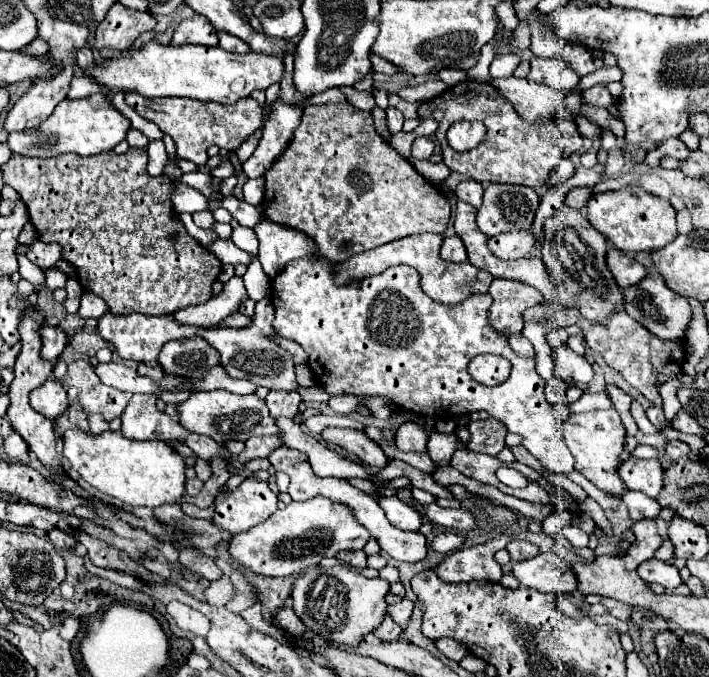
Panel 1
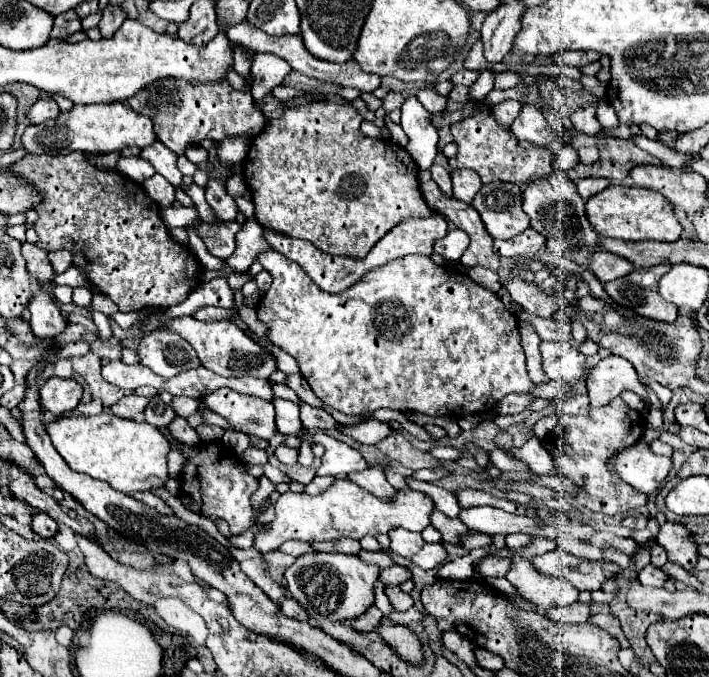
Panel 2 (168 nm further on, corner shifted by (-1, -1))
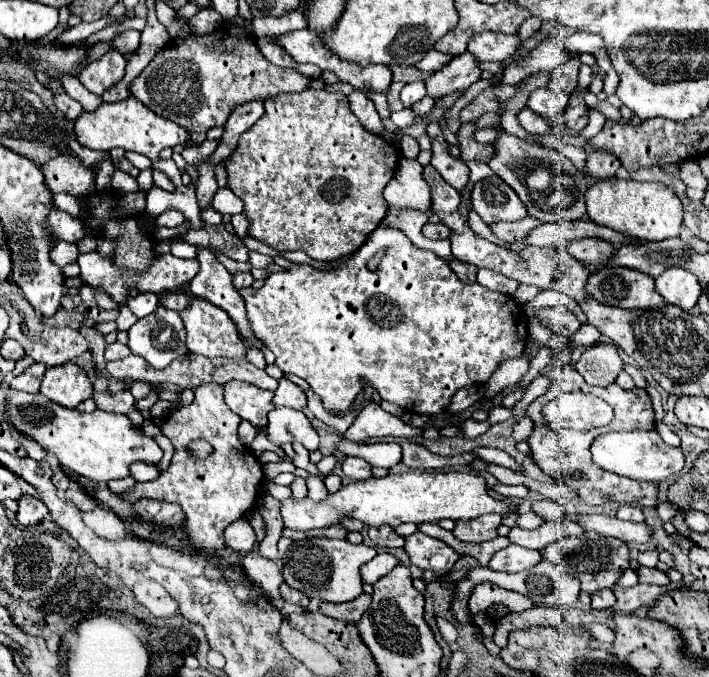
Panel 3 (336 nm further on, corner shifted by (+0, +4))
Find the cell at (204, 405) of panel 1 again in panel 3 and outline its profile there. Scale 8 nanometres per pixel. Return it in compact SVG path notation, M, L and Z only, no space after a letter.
M228 382L224 384L224 400L232 412L236 412L242 420L248 420L252 426L262 428L268 424L266 414L272 406L272 392L260 390L246 382Z

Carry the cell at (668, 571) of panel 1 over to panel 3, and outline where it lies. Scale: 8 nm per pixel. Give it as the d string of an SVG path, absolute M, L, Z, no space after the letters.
M640 566L640 568L638 568L638 582L666 586L670 580L668 580L668 576L666 576L664 572L660 572L658 568L646 568L646 566Z

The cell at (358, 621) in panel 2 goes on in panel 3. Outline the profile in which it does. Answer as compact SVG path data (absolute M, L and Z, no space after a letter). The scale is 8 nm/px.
M362 594L356 600L348 602L348 604L320 604L320 612L324 616L336 618L336 620L344 620L344 622L358 622L362 618L362 614L368 610L372 602L370 594Z

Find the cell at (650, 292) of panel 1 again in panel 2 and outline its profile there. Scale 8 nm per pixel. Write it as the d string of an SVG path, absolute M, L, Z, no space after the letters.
M655 265L647 269L633 269L629 275L619 277L617 281L605 283L607 295L625 309L633 309L637 315L647 319L657 319L671 323L679 317L679 309L673 303L667 303L657 293L657 281L671 265Z

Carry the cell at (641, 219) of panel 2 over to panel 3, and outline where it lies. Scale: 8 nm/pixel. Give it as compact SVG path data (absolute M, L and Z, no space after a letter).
M620 178L596 182L586 192L586 210L590 220L598 226L606 226L640 240L666 240L680 234L682 204L678 196L664 184Z

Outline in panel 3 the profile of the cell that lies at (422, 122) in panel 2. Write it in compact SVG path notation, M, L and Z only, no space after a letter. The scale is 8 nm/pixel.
M412 82L412 84L406 84L400 92L400 100L406 108L412 108L418 100L422 100L426 94L424 94L424 82Z

